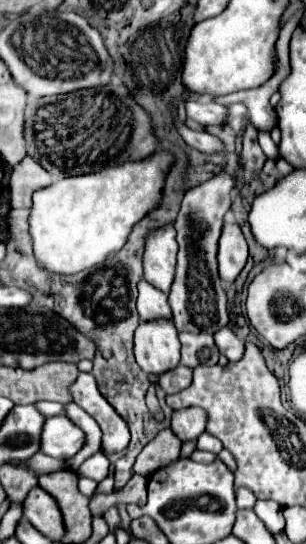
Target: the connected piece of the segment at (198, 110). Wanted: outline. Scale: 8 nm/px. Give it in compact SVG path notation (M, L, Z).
M186 101L186 117L198 121L200 125L222 125L226 117L226 107L214 101L200 103L200 101Z

